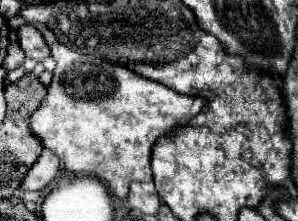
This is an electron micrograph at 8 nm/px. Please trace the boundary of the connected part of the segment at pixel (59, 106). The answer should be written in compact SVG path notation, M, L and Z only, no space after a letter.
M61 43L49 45L57 67L53 71L53 81L47 89L47 97L41 101L37 111L31 115L31 131L43 139L43 145L59 155L63 169L73 173L93 173L99 177L115 197L123 199L129 193L133 181L153 181L151 173L151 149L157 139L173 135L181 125L185 127L193 115L197 115L205 99L193 95L181 95L163 83L149 81L129 67L119 63L109 63L105 59L79 55Z

